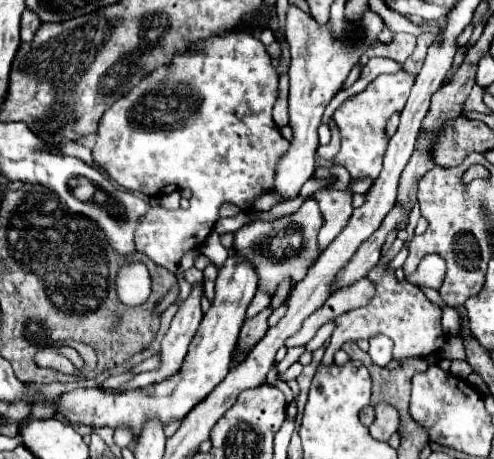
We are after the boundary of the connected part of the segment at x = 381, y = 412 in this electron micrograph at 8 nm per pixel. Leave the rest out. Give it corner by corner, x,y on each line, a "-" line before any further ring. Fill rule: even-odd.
376,406
376,420
370,426
370,434
372,438
380,440
380,442
388,442
388,438
396,432
398,428
398,412
392,406

